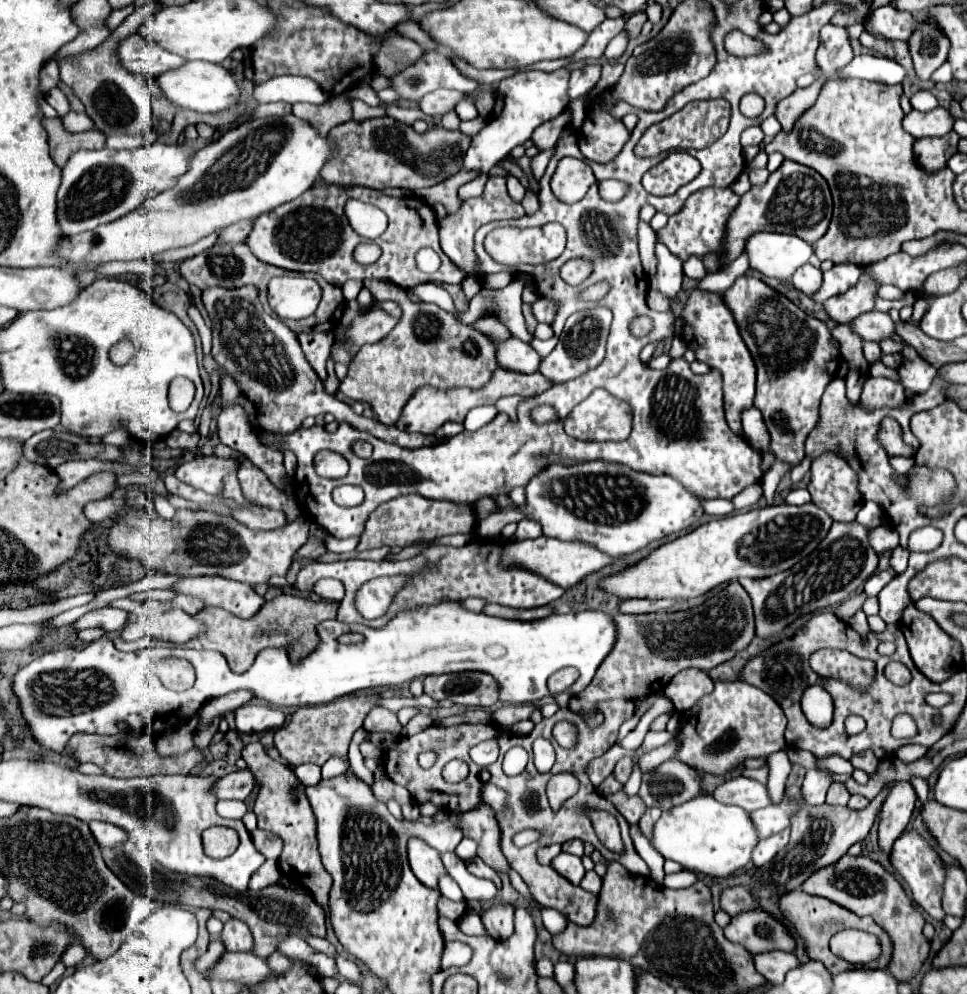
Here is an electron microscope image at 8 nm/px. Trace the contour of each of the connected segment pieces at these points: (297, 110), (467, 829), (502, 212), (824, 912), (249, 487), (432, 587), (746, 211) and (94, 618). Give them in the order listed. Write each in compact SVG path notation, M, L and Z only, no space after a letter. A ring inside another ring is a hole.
M346 94L330 98L328 102L316 106L316 104L294 104L294 114L298 118L304 118L306 122L314 124L318 128L318 132L328 134L330 128L348 122L348 118L352 118L352 110L350 110L350 98Z
M488 804L458 814L456 826L466 838L478 844L478 858L482 858L490 868L494 868L500 874L510 872L508 860L500 852L500 830L494 818L494 810Z
M490 176L490 180L486 182L484 194L480 198L470 198L466 200L458 212L448 214L444 220L438 222L438 230L440 230L440 246L444 250L444 254L464 272L472 272L474 264L476 264L476 256L474 256L474 234L476 230L492 220L510 220L510 218L520 218L524 214L524 208L520 202L512 200L510 194L506 192L506 178L504 176Z
M794 890L794 892L788 892L786 896L782 896L778 900L778 908L780 912L788 918L788 922L796 928L796 934L804 940L804 950L808 954L810 960L818 960L826 966L826 970L830 974L838 974L838 972L844 972L844 970L852 970L852 968L888 968L888 962L890 962L890 956L892 956L892 944L890 944L890 938L888 934L870 918L870 916L856 916L854 912L842 908L840 904L834 904L832 900L826 900L826 898L820 898L820 896L810 896L802 890ZM846 928L858 928L858 930L864 930L864 932L872 932L880 938L882 942L882 956L874 962L868 962L868 964L850 964L838 956L834 956L830 952L830 938L840 932L840 930L846 930Z
M250 460L240 462L238 480L250 504L262 504L266 508L282 508L282 512L286 512L288 522L294 522L300 516L298 504L290 496L286 496L286 492L278 490L268 480L268 476L260 468L256 468Z
M472 540L462 548L452 546L432 546L430 550L410 558L410 560L340 560L332 564L320 564L320 562L308 562L296 576L294 586L300 592L312 592L314 584L322 578L336 578L344 584L346 596L340 602L340 622L360 622L360 612L354 608L356 592L358 588L378 576L406 576L406 588L394 596L394 604L390 604L386 616L378 620L366 620L364 624L370 628L384 626L392 616L396 616L400 610L412 610L416 606L424 604L438 604L444 600L466 600L466 598L484 598L488 602L496 602L510 608L538 608L546 606L554 600L558 600L564 594L564 588L558 588L556 584L550 584L542 576L536 576L522 568L502 568L500 562L502 546L490 540ZM432 564L434 570L428 570L426 566Z
M784 160L782 166L770 174L766 186L750 188L740 198L738 208L734 208L734 212L730 214L730 220L726 222L726 256L722 256L722 260L716 260L716 256L706 256L706 260L702 262L706 264L708 272L720 272L742 254L746 238L760 230L796 234L812 244L824 236L830 218L832 218L832 196L826 180L808 166Z
M106 606L106 608L90 610L84 616L80 616L74 622L74 630L80 632L84 628L102 628L106 632L114 632L114 630L122 630L124 624L126 624L126 620L128 620L128 614L124 610Z

